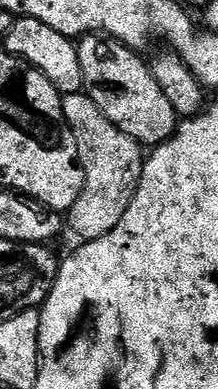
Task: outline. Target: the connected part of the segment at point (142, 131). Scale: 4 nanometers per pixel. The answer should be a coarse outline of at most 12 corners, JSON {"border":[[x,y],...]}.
{"border":[[108,35],[76,42],[84,92],[145,147],[178,115],[146,58]]}

